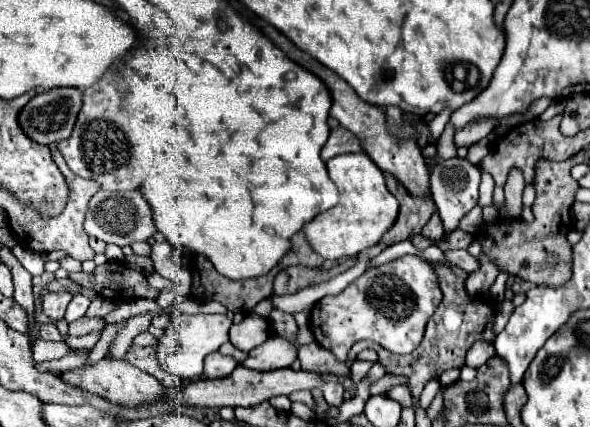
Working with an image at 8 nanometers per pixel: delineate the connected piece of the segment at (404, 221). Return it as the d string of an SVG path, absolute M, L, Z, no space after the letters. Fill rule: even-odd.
M390 172L384 176L386 176L388 190L400 202L400 214L398 214L394 228L390 228L390 232L386 232L382 242L394 244L400 240L410 240L410 236L422 232L422 226L430 220L430 216L436 208L434 208L430 196L428 198L414 198L402 184L398 184L398 180L394 176L390 176Z

